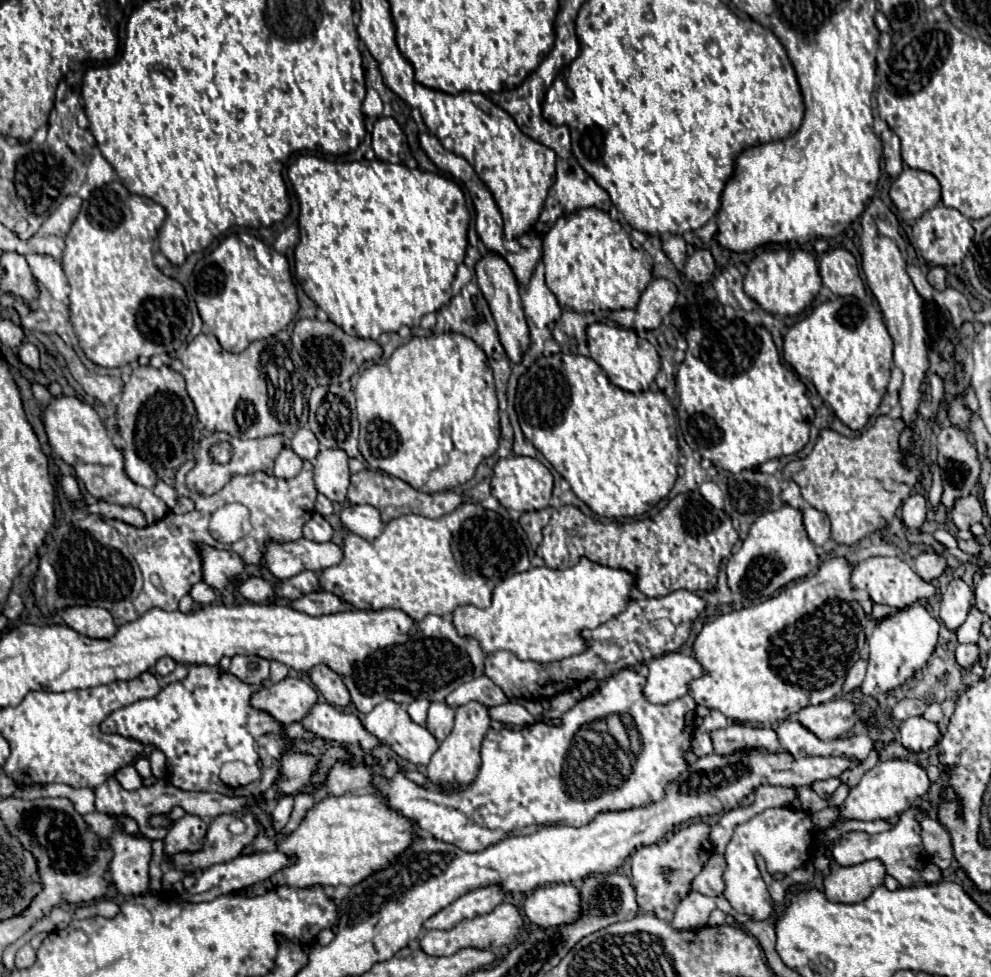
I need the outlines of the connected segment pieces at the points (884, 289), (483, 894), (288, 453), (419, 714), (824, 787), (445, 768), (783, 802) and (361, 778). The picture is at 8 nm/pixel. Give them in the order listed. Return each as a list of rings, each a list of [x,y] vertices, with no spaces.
[[[872,198],[866,206],[862,218],[862,234],[860,234],[860,248],[862,248],[862,270],[866,274],[866,282],[874,296],[880,302],[886,328],[894,340],[894,366],[904,372],[904,384],[900,390],[900,406],[902,406],[902,420],[910,426],[916,420],[916,408],[920,402],[920,384],[928,370],[928,348],[924,344],[926,336],[926,322],[924,322],[924,298],[916,292],[910,276],[906,274],[906,242],[898,232],[898,220],[892,210],[880,200]]]
[[[490,884],[478,890],[472,890],[446,908],[442,908],[438,914],[428,918],[424,922],[424,928],[440,928],[440,930],[450,930],[454,924],[458,924],[464,918],[474,918],[480,914],[492,912],[498,904],[502,904],[506,898],[506,892],[502,890],[500,884]]]
[[[282,450],[280,456],[276,458],[273,467],[273,474],[278,478],[294,478],[302,468],[302,460],[292,452],[292,450]]]
[[[414,700],[414,702],[408,704],[408,714],[410,714],[410,718],[412,718],[416,724],[420,724],[420,726],[424,726],[424,722],[426,722],[428,704],[430,704],[428,700]]]
[[[828,778],[828,780],[816,780],[810,788],[812,788],[820,798],[830,798],[838,786],[840,786],[840,780],[838,780],[838,778]]]
[[[468,702],[464,706],[456,708],[456,720],[452,732],[446,736],[446,740],[440,744],[440,748],[430,758],[430,764],[426,766],[426,778],[436,784],[442,792],[462,792],[466,790],[478,776],[480,770],[480,742],[484,734],[490,728],[490,716],[488,708],[480,702]]]
[[[762,784],[754,790],[756,800],[750,804],[754,812],[762,812],[766,808],[776,808],[776,806],[790,806],[790,802],[796,798],[796,788],[786,788],[786,786],[772,786],[772,784]]]
[[[338,760],[328,774],[326,788],[330,794],[340,796],[350,790],[364,790],[372,786],[372,776],[366,766],[350,766],[348,760]]]

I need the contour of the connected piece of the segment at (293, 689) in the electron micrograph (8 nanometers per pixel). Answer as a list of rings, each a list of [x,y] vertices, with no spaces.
[[[286,678],[278,684],[268,684],[256,692],[256,696],[252,696],[254,708],[272,714],[286,726],[306,718],[316,702],[316,690],[298,678]]]

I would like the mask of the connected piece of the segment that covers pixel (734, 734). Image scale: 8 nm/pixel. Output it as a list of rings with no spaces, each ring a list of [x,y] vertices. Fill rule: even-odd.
[[[734,722],[722,730],[714,730],[710,736],[714,742],[714,752],[720,756],[730,756],[734,752],[752,748],[766,752],[776,752],[780,748],[780,742],[776,740],[776,732],[772,728],[756,728],[740,722]]]

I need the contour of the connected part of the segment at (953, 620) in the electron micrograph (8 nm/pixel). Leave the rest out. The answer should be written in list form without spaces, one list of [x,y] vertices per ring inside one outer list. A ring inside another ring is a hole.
[[[954,578],[946,592],[942,594],[942,602],[940,602],[940,618],[946,624],[948,630],[956,630],[958,626],[964,624],[970,608],[974,602],[974,592],[970,590],[970,586],[960,580]]]

